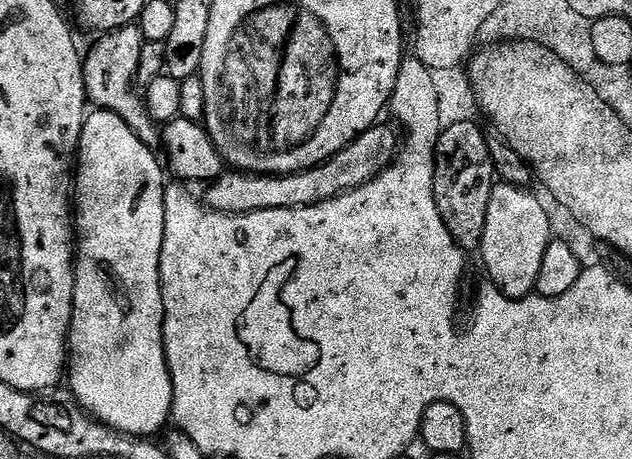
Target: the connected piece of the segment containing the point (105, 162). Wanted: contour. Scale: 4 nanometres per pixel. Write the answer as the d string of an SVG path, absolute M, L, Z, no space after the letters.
M93 110L86 115L81 131L81 147L77 149L75 161L75 267L73 270L73 317L69 327L67 345L67 388L77 401L99 422L116 432L125 432L129 436L153 438L173 415L173 379L165 357L165 335L163 322L163 294L161 293L161 251L165 233L165 189L167 187L166 169L157 161L158 153L145 143L123 122L123 118L114 112Z

